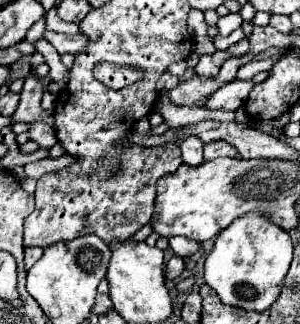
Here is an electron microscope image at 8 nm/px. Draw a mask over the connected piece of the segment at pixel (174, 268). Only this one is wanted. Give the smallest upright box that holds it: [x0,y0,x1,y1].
[166,255,184,281]

